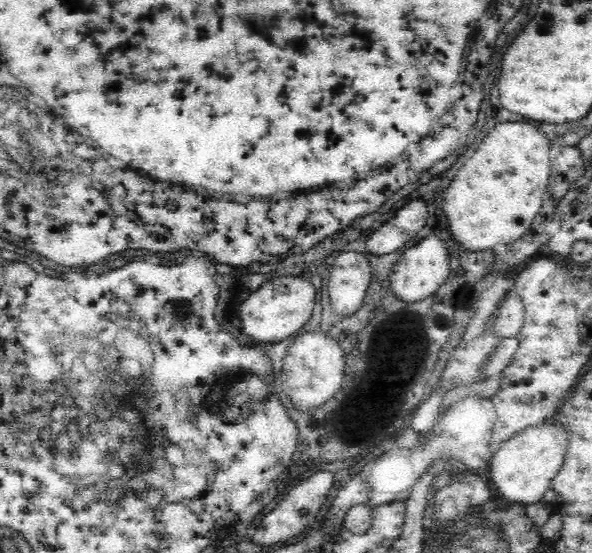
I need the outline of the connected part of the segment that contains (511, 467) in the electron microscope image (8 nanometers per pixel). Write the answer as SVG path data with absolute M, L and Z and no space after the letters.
M550 419L538 428L525 429L500 444L492 452L487 477L493 496L499 497L506 505L519 504L527 507L539 503L550 488L551 478L559 472L563 462L563 439L564 433L551 425Z

